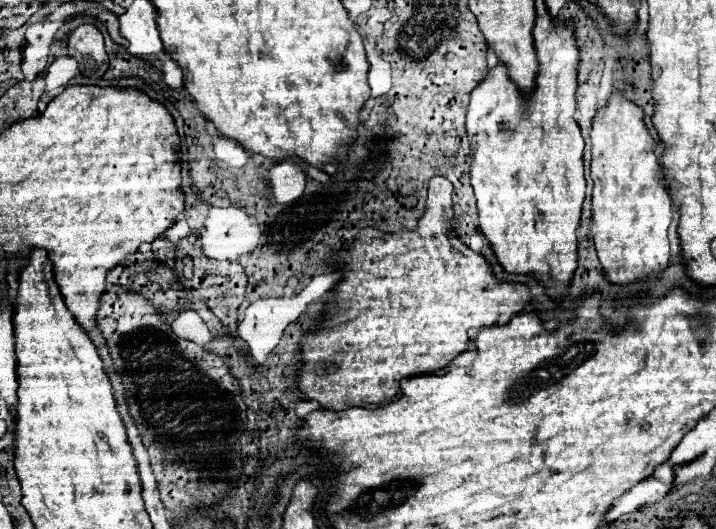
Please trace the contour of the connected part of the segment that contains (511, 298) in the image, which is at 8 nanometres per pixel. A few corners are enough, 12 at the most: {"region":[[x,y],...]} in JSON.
{"region":[[429,182],[415,230],[337,256],[299,390],[377,408],[445,368],[469,328],[531,302],[449,228]]}

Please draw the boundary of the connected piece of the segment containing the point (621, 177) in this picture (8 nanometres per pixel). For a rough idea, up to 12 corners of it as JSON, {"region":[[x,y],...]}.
{"region":[[645,112],[591,126],[593,240],[627,284],[671,258],[673,202]]}

